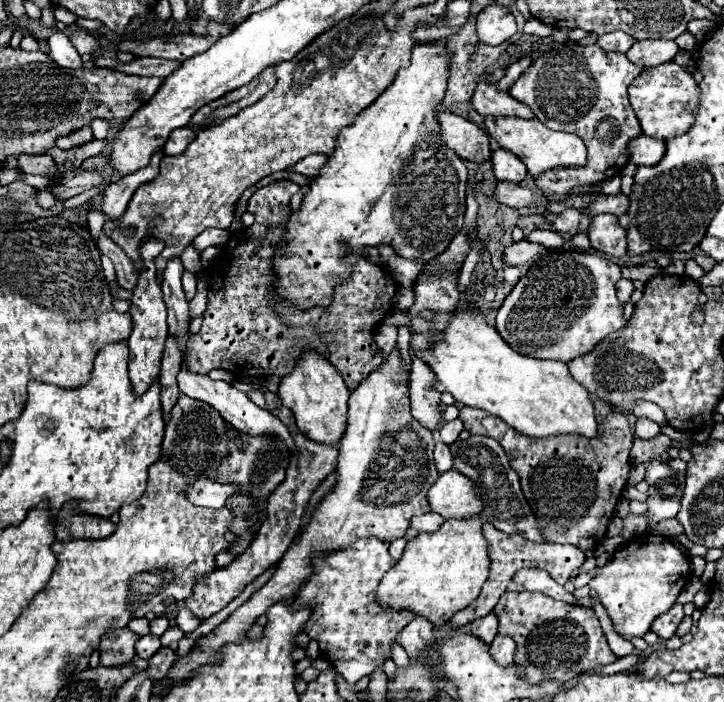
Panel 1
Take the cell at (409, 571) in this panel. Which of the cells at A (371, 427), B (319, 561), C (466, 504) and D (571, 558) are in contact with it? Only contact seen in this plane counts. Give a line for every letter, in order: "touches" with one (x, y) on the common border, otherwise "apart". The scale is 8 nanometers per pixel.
A: touches (434, 530)
B: touches (387, 605)
C: touches (462, 517)
D: touches (487, 575)

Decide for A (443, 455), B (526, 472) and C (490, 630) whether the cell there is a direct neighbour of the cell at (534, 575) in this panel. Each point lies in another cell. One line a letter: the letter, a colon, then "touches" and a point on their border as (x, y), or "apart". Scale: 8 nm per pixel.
A: apart
B: apart
C: apart

